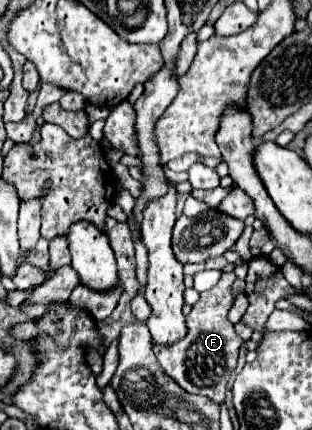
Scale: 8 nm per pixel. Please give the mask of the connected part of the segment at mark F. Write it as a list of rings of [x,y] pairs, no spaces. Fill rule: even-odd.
[[[234,272],[222,274],[218,284],[206,292],[200,294],[200,300],[194,304],[192,312],[186,316],[188,334],[168,346],[160,346],[152,342],[152,350],[162,364],[164,372],[180,384],[190,394],[202,394],[210,400],[222,404],[224,402],[224,390],[230,378],[230,372],[236,368],[238,352],[242,346],[242,338],[236,334],[234,324],[228,320],[228,310],[232,308],[234,294],[232,284],[236,280]]]

